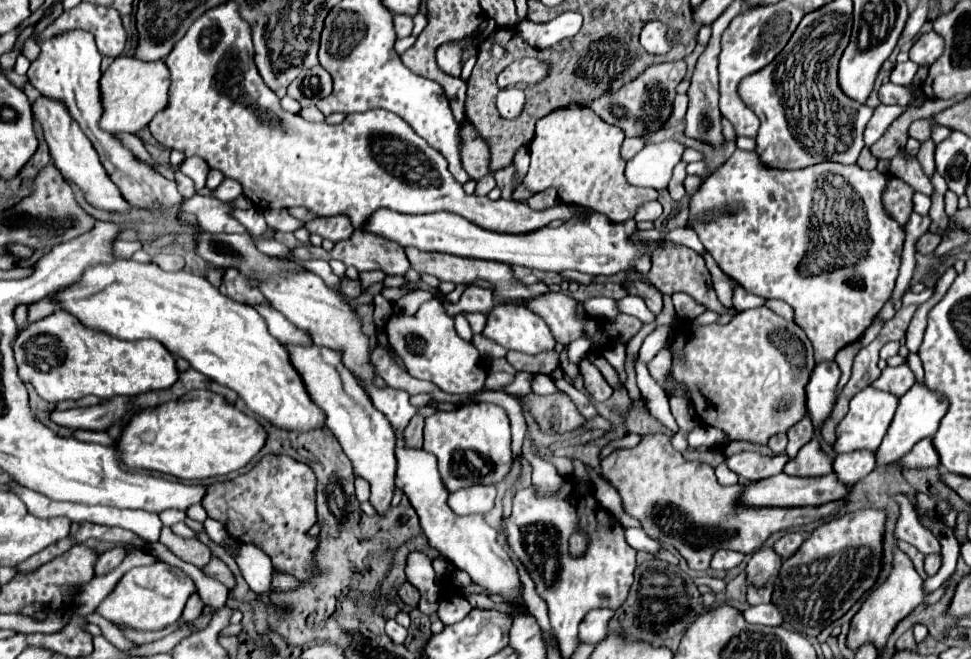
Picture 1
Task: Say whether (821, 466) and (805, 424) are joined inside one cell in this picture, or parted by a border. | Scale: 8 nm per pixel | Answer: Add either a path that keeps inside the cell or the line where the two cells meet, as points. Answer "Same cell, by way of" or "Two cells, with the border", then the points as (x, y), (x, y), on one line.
Two cells, with the border (790, 460), (791, 458), (795, 458), (795, 456), (797, 456), (797, 452), (799, 452), (799, 450), (808, 441), (811, 441), (812, 439)

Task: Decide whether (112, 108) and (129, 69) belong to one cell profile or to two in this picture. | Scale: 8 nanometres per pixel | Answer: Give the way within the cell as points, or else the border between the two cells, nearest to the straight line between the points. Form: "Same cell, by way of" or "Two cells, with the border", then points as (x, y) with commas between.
Same cell, by way of (109, 103)

